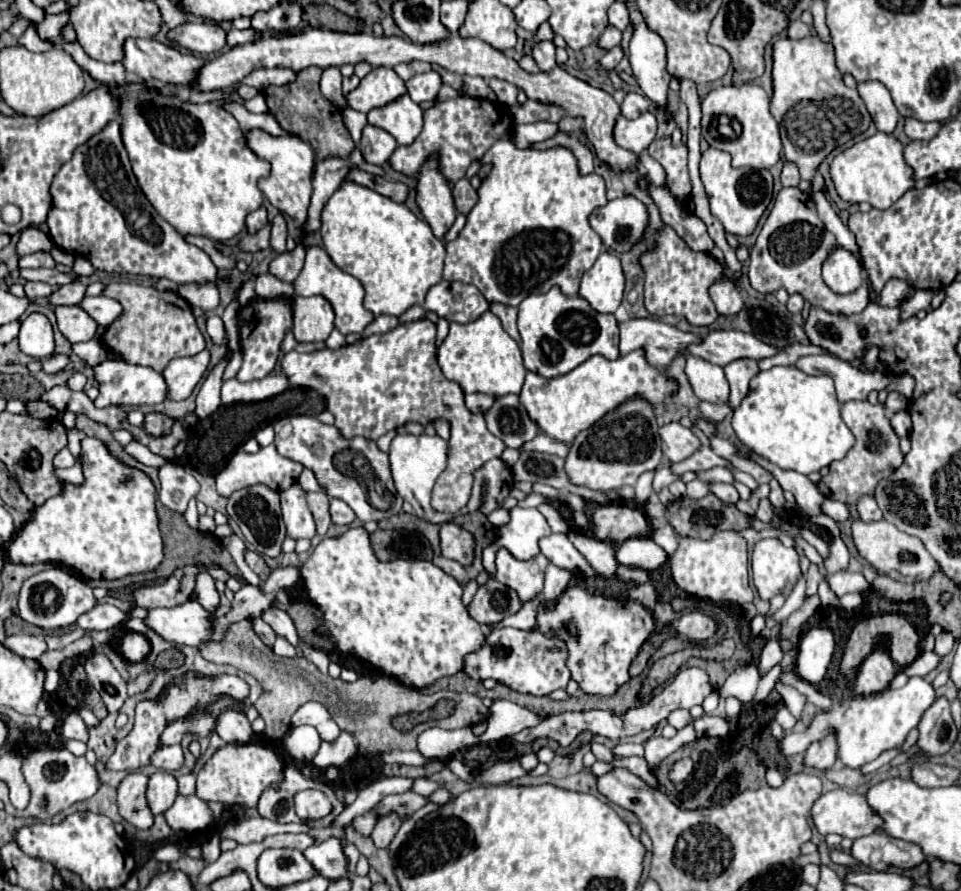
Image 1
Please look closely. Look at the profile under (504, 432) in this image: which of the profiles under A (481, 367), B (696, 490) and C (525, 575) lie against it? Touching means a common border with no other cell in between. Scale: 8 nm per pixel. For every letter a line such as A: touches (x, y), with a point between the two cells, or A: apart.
A: touches (505, 394)
B: apart
C: apart

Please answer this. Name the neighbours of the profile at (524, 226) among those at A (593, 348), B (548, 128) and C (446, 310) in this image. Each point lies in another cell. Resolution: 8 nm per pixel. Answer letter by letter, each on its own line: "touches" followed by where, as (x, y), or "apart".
A: touches (546, 292)
B: touches (521, 147)
C: touches (470, 284)

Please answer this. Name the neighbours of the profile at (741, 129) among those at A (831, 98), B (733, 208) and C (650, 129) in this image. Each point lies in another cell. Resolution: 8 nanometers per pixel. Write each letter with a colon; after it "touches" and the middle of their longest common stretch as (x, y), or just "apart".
A: touches (777, 123)
B: touches (731, 160)
C: apart

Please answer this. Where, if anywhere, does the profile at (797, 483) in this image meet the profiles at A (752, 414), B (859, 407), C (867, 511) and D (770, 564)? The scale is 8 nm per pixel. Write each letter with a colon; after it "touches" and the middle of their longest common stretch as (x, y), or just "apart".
A: touches (776, 465)
B: touches (819, 490)
C: apart
D: apart

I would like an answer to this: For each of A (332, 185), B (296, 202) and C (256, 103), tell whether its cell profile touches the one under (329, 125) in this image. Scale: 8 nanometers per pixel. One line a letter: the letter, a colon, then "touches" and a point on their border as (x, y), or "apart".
A: touches (331, 156)
B: touches (308, 144)
C: touches (266, 102)

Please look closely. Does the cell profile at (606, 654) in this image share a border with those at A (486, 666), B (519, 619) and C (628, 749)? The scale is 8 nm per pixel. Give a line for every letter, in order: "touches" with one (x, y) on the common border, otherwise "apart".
A: touches (561, 643)
B: touches (535, 615)
C: apart

